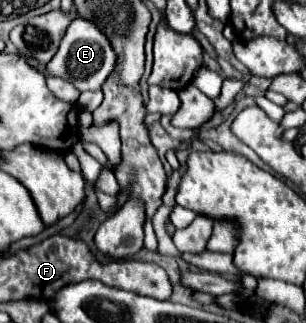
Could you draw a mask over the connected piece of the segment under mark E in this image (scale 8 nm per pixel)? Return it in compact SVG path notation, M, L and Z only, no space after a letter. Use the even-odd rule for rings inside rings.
M78 17L68 27L58 53L48 63L48 73L54 77L72 79L74 87L80 91L96 91L104 85L108 75L114 71L114 63L116 63L114 47L110 47L110 41L106 39L106 35L102 35L102 31L94 23Z

